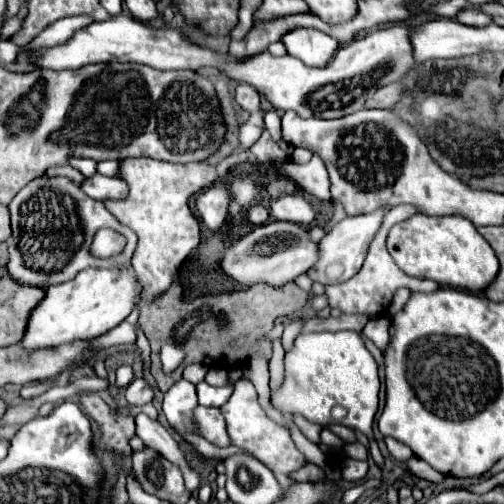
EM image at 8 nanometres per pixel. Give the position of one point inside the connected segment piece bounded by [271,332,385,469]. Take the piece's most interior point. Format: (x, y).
(330, 377)

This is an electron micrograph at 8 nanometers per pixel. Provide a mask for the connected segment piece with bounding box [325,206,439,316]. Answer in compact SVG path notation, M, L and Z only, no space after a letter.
M397 206L397 208L391 208L385 218L383 218L383 224L381 228L377 230L375 238L371 240L369 244L369 250L367 250L367 258L361 266L361 270L349 278L347 282L343 284L335 284L335 286L327 286L325 288L325 296L329 300L329 306L331 308L339 308L343 314L367 314L367 316L381 316L387 312L387 306L391 304L391 298L393 298L393 292L401 286L409 288L411 292L431 292L431 290L437 290L437 282L433 280L427 280L427 278L415 278L415 276L409 276L405 274L403 270L397 268L397 264L393 262L393 258L387 254L387 248L385 248L385 238L387 238L387 232L393 224L397 222L403 222L405 218L417 214L417 210L413 206Z

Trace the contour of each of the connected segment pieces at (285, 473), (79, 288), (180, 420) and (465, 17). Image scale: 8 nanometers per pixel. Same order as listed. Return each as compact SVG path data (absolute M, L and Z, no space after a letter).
M239 378L237 384L235 384L235 390L231 394L231 398L221 406L221 414L225 418L225 424L227 424L227 434L231 438L231 444L233 446L239 446L247 452L251 452L253 456L257 456L263 464L267 464L279 486L281 486L281 496L279 500L283 500L283 496L287 494L287 490L291 486L295 486L297 482L291 478L291 472L303 468L307 464L307 458L303 456L303 452L297 450L295 442L291 440L291 434L287 428L283 428L281 424L273 422L265 410L259 406L257 402L257 392L255 392L255 386L249 378Z
M87 268L81 270L73 280L51 286L39 304L31 310L23 338L19 342L25 350L41 350L41 348L57 348L61 344L71 342L89 342L95 336L105 334L107 330L121 324L137 302L139 284L135 282L133 270L111 268L97 270Z
M179 380L169 388L163 400L163 412L169 426L175 432L197 432L197 424L193 418L193 410L197 408L197 392L195 386L187 380Z
M467 8L467 10L459 12L459 14L457 14L457 20L459 20L461 24L475 26L475 28L483 28L483 26L487 26L487 24L493 22L487 14L483 16L483 12L479 12L479 10L475 10L475 8Z

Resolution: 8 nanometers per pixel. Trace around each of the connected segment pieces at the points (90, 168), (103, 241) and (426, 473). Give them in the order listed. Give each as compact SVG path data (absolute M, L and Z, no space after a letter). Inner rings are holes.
M71 158L69 164L71 164L73 168L77 168L81 174L85 174L87 178L97 172L97 162L95 162L95 160L89 160L89 158Z
M99 230L91 242L91 254L95 258L111 258L123 252L125 238L113 230Z
M415 456L407 462L407 466L409 466L411 474L415 474L417 478L423 478L423 480L429 480L429 482L441 482L445 478L445 474L439 474L437 470L433 470L433 466L429 466L427 462L423 462L421 458L415 458Z

